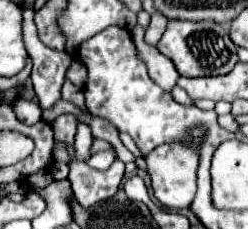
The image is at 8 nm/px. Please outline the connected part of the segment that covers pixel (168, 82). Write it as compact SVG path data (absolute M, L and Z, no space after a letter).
M135 25L131 29L133 33L133 41L135 41L135 47L137 47L137 57L147 65L149 69L149 77L167 93L171 93L171 89L177 85L177 79L179 79L179 73L177 69L173 67L173 63L161 55L153 45L149 45L143 35L145 35L145 29L141 25Z

